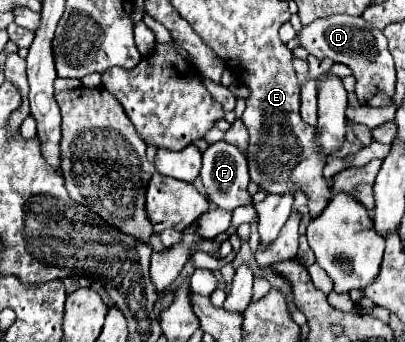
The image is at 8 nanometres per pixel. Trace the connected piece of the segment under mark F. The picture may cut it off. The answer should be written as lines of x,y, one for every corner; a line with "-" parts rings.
219,141
209,145
209,149
203,153
203,167
201,167
201,181
205,187
205,195
207,199
219,207
219,209
227,209
233,211
241,205
251,205
251,195
247,191
249,185
249,171
247,171
247,159
245,155
239,153
237,147

